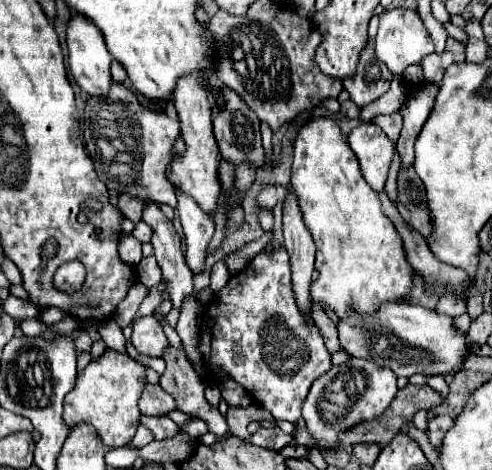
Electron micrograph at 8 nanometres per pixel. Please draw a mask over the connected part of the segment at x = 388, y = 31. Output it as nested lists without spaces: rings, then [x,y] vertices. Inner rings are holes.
[[[395,8],[395,10],[385,10],[379,16],[379,30],[375,36],[375,52],[377,58],[389,68],[389,72],[393,76],[403,74],[405,68],[409,68],[411,64],[419,64],[419,60],[427,54],[433,54],[433,40],[425,28],[425,24],[421,22],[419,14],[415,10],[407,10],[407,8]]]

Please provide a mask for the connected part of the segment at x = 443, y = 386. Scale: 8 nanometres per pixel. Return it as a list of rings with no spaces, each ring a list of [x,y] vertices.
[[[431,376],[431,378],[427,380],[427,384],[429,384],[435,392],[439,392],[439,394],[443,396],[443,400],[447,400],[447,396],[449,396],[449,386],[447,386],[447,382],[445,382],[443,376]]]

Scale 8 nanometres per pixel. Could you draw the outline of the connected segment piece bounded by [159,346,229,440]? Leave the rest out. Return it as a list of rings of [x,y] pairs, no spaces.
[[[167,346],[161,354],[167,368],[159,380],[161,388],[177,400],[177,408],[181,412],[193,414],[207,422],[209,432],[213,432],[219,440],[225,438],[229,432],[225,418],[219,414],[217,408],[211,408],[203,396],[203,380],[193,370],[191,362],[185,356],[185,348]]]

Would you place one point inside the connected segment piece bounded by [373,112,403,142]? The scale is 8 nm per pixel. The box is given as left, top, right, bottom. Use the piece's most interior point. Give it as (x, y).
(391, 124)

